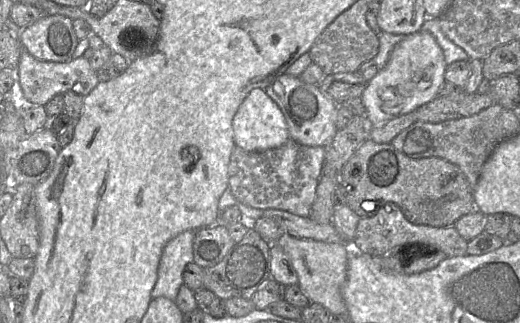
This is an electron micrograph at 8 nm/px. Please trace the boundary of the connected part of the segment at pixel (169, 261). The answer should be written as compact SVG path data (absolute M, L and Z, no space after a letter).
M187 230L171 239L164 247L158 267L157 282L151 297L166 297L175 302L184 284L183 272L193 262L193 241L197 230Z

